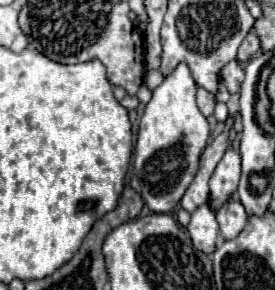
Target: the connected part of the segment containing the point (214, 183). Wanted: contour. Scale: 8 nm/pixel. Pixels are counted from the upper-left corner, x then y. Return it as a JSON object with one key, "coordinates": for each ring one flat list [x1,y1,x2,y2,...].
{"coordinates":[[228,147,210,179,210,207,216,211,236,191,240,181,240,153]]}

